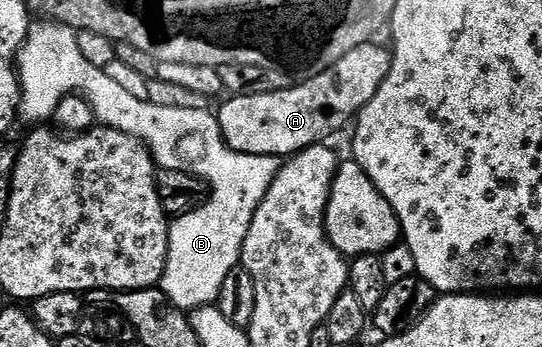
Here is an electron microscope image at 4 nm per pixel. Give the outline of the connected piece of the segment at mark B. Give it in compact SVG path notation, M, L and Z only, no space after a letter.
M38 21L31 26L16 60L18 86L22 88L21 118L23 120L26 118L30 125L41 124L53 116L56 105L60 105L64 96L82 95L92 107L95 120L101 126L111 127L120 133L136 137L150 150L151 157L161 170L183 171L202 180L208 188L206 202L187 215L177 216L170 223L170 248L160 289L166 294L168 301L172 301L172 305L187 313L197 307L217 304L220 285L224 285L224 277L228 277L233 267L239 266L244 237L248 237L254 210L266 196L266 188L281 169L283 160L277 155L245 155L229 147L218 124L218 116L213 110L205 111L202 107L169 107L166 103L154 103L155 101L150 99L140 101L137 97L132 97L132 93L127 93L121 85L111 81L105 69L91 65L82 56L80 45L76 45L77 36L78 32L74 28L65 27L63 23Z

